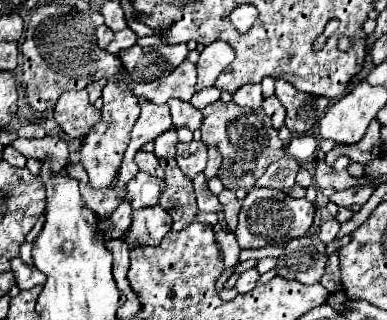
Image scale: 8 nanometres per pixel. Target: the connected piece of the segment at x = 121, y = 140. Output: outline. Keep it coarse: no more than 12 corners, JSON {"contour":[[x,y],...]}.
{"contour":[[125,75],[103,89],[103,121],[83,139],[93,189],[111,185],[139,117]]}

